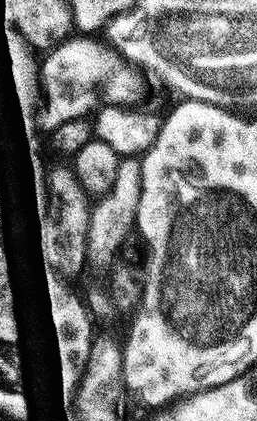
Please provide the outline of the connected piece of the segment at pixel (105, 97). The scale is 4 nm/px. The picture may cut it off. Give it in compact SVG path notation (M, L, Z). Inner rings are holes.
M74 35L57 42L41 58L40 90L43 100L52 106L52 115L56 121L69 122L83 118L87 107L88 93L98 95L103 106L119 105L127 107L140 102L148 89L143 81L136 81L139 70L117 54L109 44L96 40L96 37ZM71 93L76 97L78 105L72 106Z

